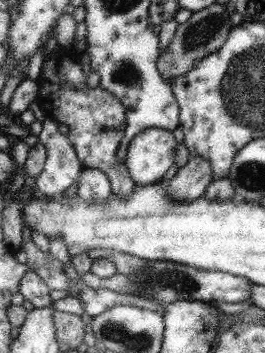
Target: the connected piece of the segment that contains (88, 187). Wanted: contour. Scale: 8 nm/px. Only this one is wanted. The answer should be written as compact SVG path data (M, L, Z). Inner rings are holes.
M82 168L76 178L76 195L84 203L104 205L111 193L111 182L103 171L96 168Z

